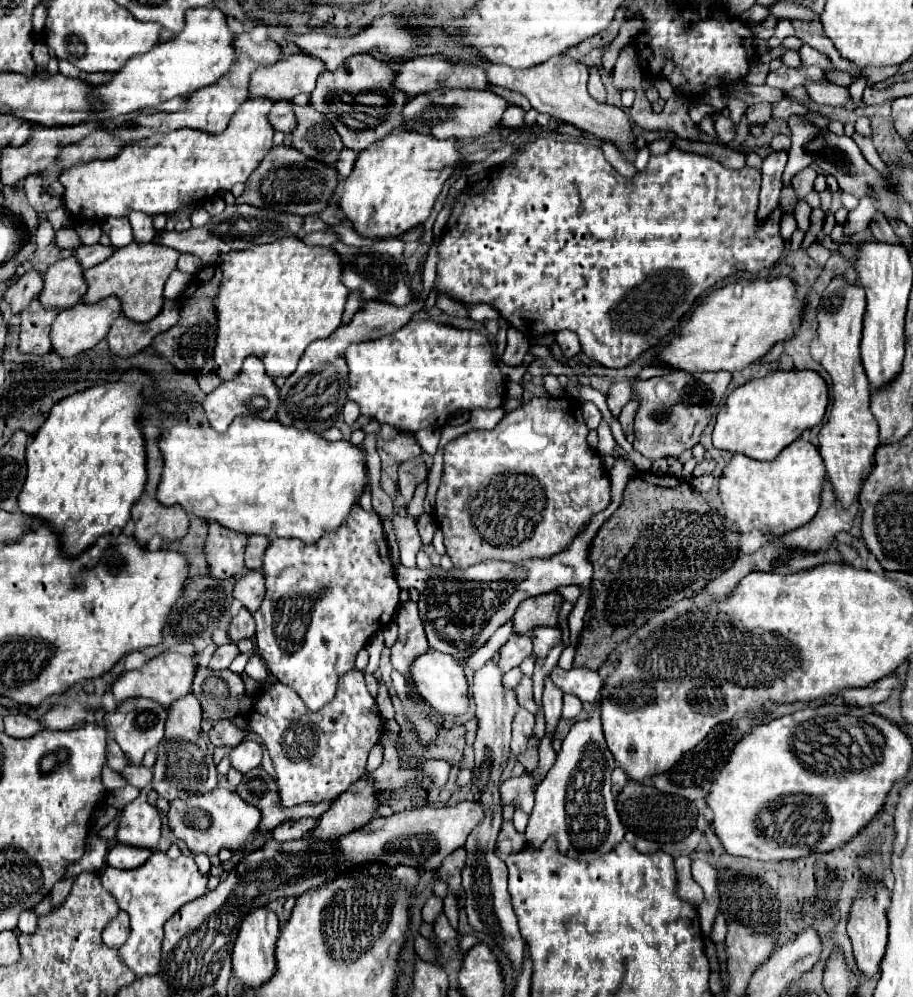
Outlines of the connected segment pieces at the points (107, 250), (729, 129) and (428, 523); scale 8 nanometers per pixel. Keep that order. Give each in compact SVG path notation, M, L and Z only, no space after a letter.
M95 243L95 245L81 245L81 247L75 249L75 257L81 259L81 265L83 265L85 269L103 263L103 261L109 259L113 253L115 253L115 247L113 247L113 245L107 247L107 245L101 245L101 243Z
M723 113L715 115L715 133L717 139L723 143L731 143L735 137L735 123L731 119L727 119Z
M420 516L417 520L417 527L423 545L430 544L433 540L435 525L431 517Z

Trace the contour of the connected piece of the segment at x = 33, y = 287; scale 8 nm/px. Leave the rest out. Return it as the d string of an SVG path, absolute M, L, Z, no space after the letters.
M29 269L17 279L15 285L9 287L9 291L5 293L5 301L11 305L13 313L19 313L41 289L43 289L43 273L37 269Z

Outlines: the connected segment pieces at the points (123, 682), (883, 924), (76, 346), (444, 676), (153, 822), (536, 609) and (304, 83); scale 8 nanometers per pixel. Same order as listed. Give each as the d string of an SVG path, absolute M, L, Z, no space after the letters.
M167 651L155 659L149 659L141 669L127 671L123 677L119 677L113 683L111 691L115 693L115 701L119 703L129 697L147 697L147 699L157 699L157 703L165 703L165 707L169 707L173 701L183 699L191 691L197 669L197 663L193 659L195 655L181 655L177 651Z
M877 889L875 893L867 893L867 895L859 895L851 907L851 917L847 923L847 933L851 937L853 943L853 953L855 953L855 961L859 971L871 979L879 973L881 961L885 957L887 951L887 939L889 939L889 921L887 921L887 907L891 903L891 897L887 891Z
M115 295L105 297L97 303L79 303L79 305L73 305L69 309L63 309L57 315L57 319L53 321L53 333L51 333L53 351L57 351L61 357L73 357L81 351L95 347L101 339L107 337L113 321L119 315L121 315L121 301Z
M433 649L419 655L411 667L411 677L419 695L441 715L455 717L455 715L463 715L469 709L469 681L463 673L461 663L451 655L445 655Z
M145 793L131 801L121 815L117 841L135 847L155 849L161 839L161 815L157 807L147 803Z
M557 591L543 593L529 597L519 603L515 615L513 615L513 631L515 633L529 633L539 625L557 625L557 615L561 609L563 597Z
M299 53L275 63L273 67L261 67L253 73L249 93L251 97L269 99L293 99L297 93L311 93L317 79L327 73L327 65L309 53Z

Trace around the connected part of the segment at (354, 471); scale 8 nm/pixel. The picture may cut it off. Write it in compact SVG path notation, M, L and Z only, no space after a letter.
M251 415L237 417L225 433L217 433L215 429L211 429L207 425L203 425L203 427L181 427L181 425L177 425L173 429L167 429L165 433L161 433L161 453L163 453L165 465L163 465L163 477L159 483L159 491L157 491L159 503L163 503L163 505L179 503L185 507L187 513L193 513L193 515L203 517L207 521L221 523L223 527L229 527L229 529L245 533L245 535L265 535L269 539L295 537L295 539L301 539L303 543L309 543L309 545L317 543L325 533L341 527L341 523L349 517L353 505L357 505L359 497L363 495L363 491L369 483L367 459L365 459L365 451L361 445L353 445L351 441L327 441L313 431L305 431L305 429L297 429L297 427L285 427L279 421L265 421L265 419L251 417Z

